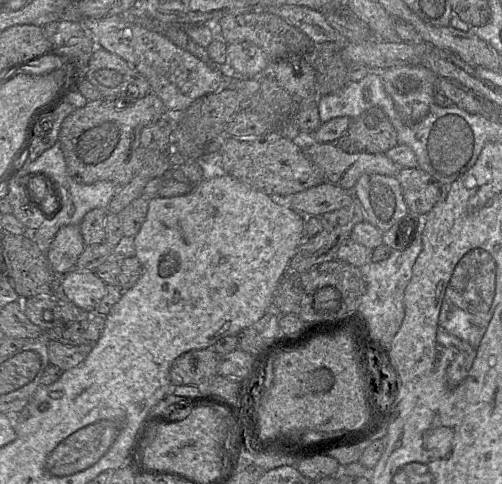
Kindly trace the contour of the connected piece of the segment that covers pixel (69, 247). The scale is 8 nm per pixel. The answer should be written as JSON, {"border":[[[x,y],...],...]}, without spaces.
{"border":[[[79,225],[61,227],[46,253],[53,271],[62,277],[75,268],[76,261],[85,246]]]}

